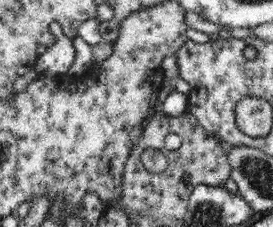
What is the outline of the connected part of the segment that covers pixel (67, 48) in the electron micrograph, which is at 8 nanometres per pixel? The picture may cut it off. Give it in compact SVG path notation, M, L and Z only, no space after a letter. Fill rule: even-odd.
M52 22L50 31L56 36L56 42L37 57L35 69L43 76L54 77L67 72L75 60L76 53L73 40L62 34L59 24Z

